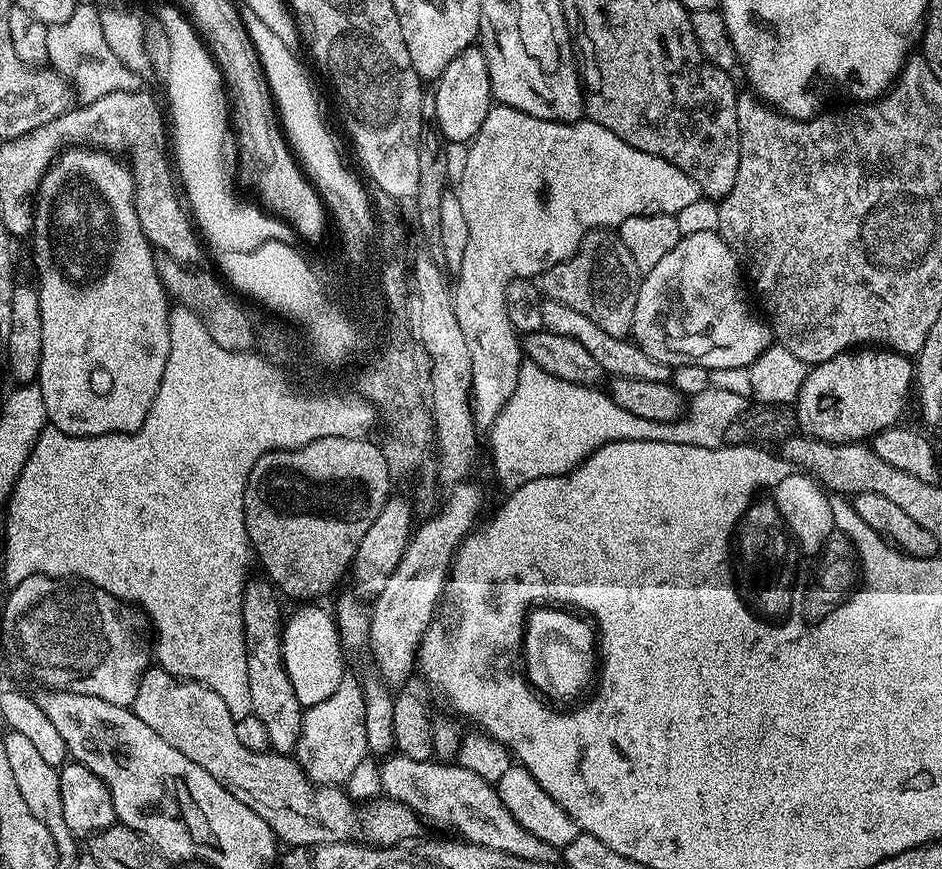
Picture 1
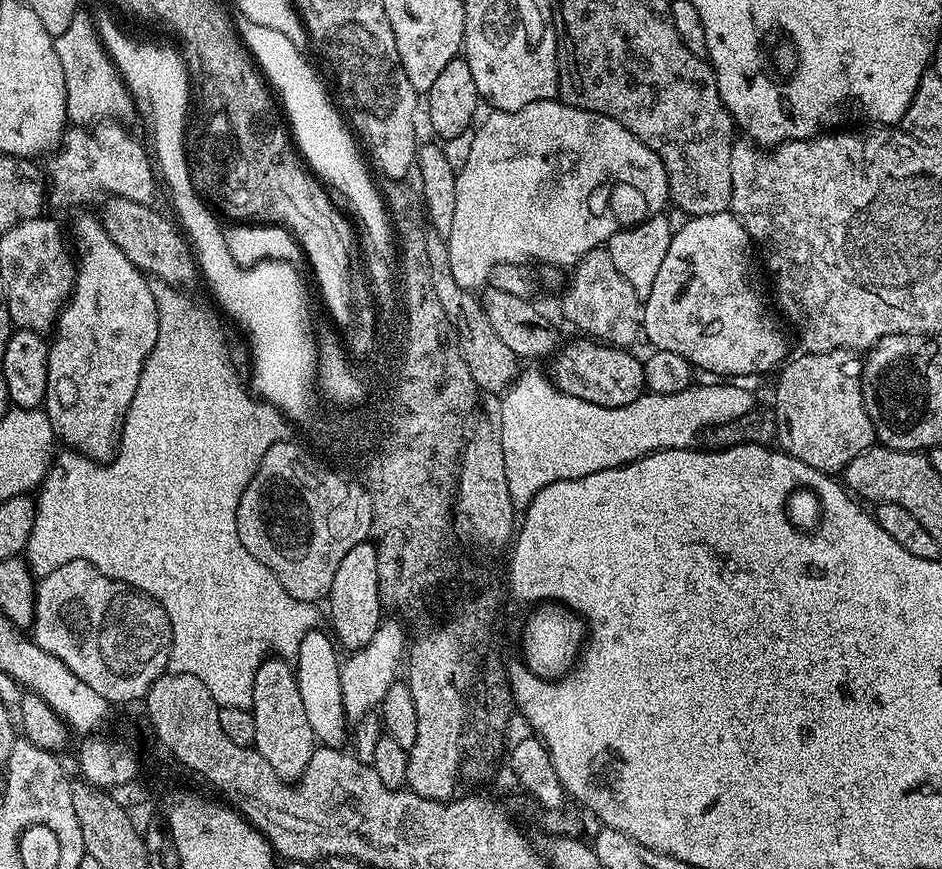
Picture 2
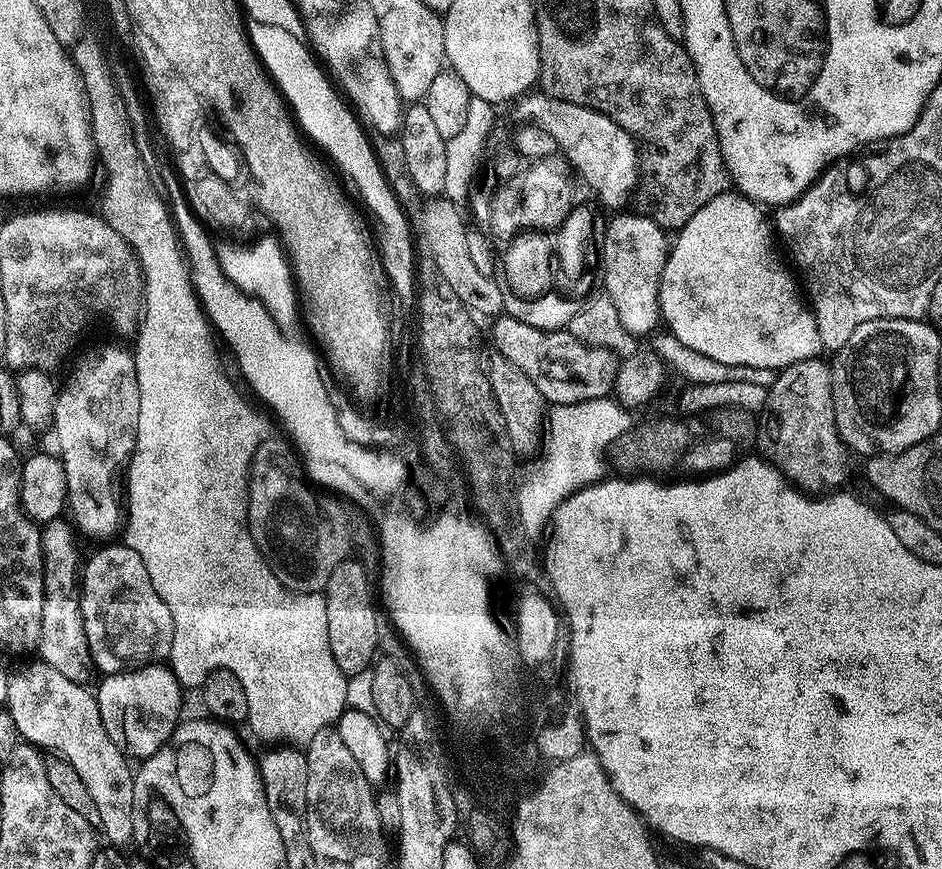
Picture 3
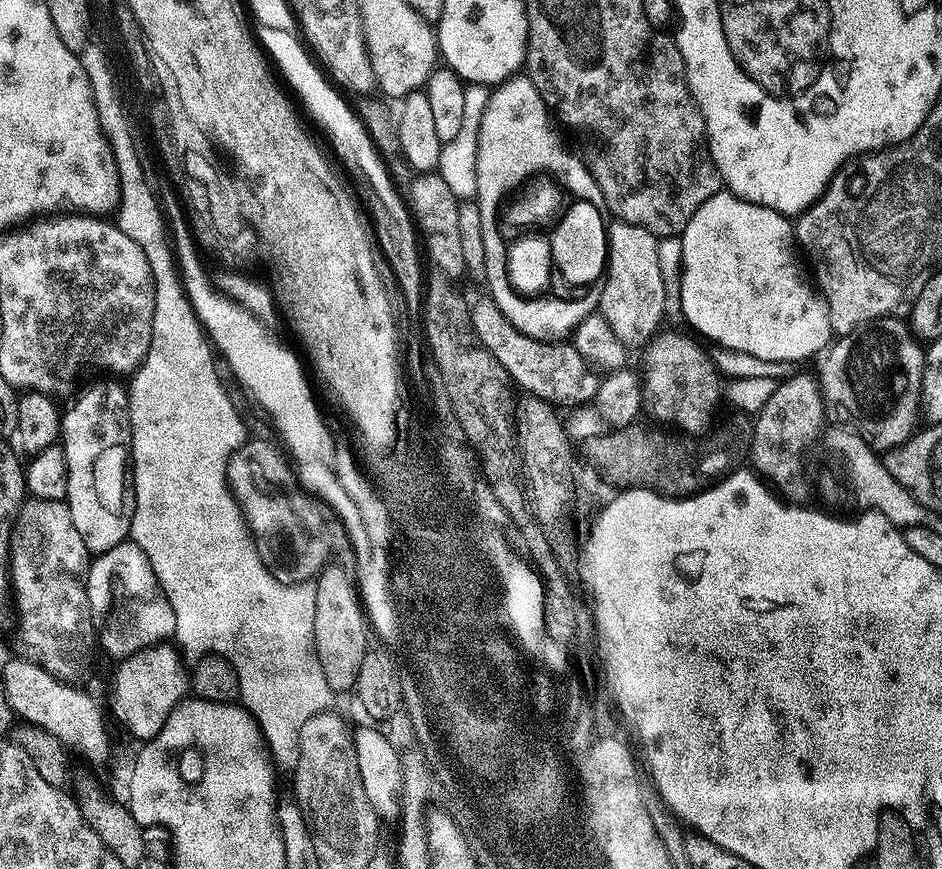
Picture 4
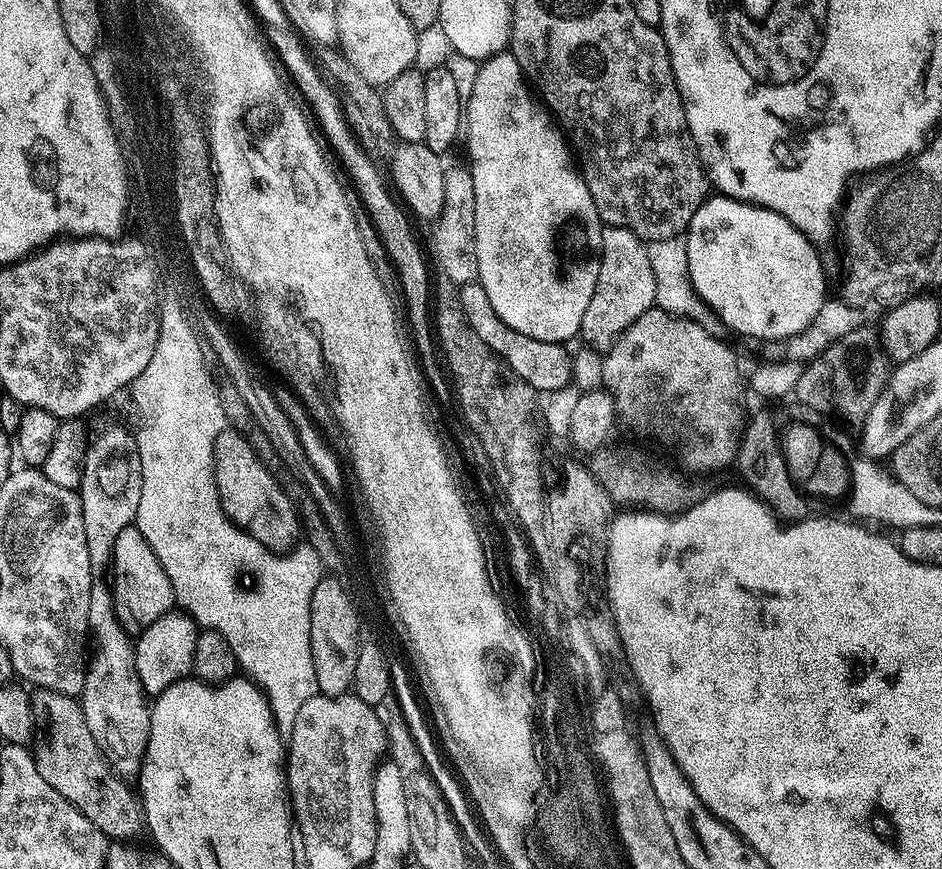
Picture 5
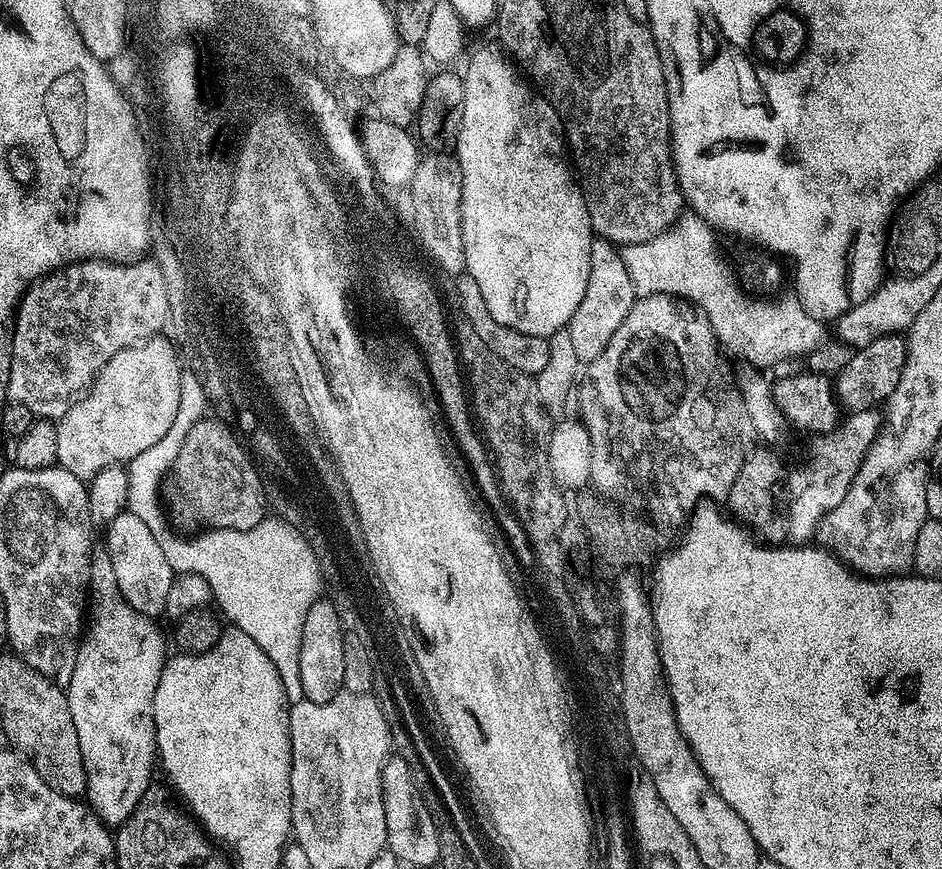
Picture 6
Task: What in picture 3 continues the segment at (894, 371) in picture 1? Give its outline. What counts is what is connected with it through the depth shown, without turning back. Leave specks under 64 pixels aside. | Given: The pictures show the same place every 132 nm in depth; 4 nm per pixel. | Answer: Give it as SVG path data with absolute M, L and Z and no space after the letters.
M820 358L803 360L777 371L776 381L772 388L768 389L766 411L759 429L758 448L763 459L767 460L781 477L791 480L797 489L808 494L828 494L833 490L843 489L844 483L852 476L853 453L845 444L842 429L836 422L832 393L833 369L827 368L822 361Z

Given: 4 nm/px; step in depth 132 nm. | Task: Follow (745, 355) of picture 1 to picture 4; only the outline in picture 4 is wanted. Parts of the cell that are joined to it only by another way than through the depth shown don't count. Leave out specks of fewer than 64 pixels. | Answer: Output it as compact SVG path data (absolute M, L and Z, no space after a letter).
M727 190L715 192L710 199L702 202L702 206L698 206L680 236L682 320L693 328L693 333L701 332L696 334L705 341L713 340L720 344L721 349L745 351L771 362L797 363L815 352L823 353L829 347L828 339L834 336L830 314L824 297L814 287L806 268L804 273L797 248L796 233L789 217L761 204L751 204Z

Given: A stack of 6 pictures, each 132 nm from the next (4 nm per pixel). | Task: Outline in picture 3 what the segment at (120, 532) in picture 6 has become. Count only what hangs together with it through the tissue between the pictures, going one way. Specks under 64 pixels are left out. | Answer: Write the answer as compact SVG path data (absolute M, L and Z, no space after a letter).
M117 542L109 548L98 549L89 560L87 557L82 564L79 586L80 614L89 654L97 673L130 672L168 660L174 642L174 618L170 618L170 609L167 608L166 602L158 598L158 590L154 590L154 582L150 582L150 574L146 574L142 558L134 554L134 550L130 550L127 544Z

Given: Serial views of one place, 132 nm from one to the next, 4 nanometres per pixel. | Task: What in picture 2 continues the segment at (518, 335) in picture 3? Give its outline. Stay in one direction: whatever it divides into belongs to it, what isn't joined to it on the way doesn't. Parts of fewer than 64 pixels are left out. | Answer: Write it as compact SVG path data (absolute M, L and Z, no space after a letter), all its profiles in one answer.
M592 338L579 339L573 344L565 343L551 357L550 379L558 390L586 402L594 402L594 406L607 408L626 406L645 395L644 360L641 357L631 356L631 351L614 348Z

